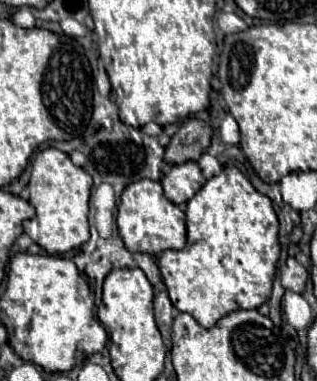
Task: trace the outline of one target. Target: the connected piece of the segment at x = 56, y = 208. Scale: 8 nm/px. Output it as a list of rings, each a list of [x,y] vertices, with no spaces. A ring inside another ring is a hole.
[[[46,148],[38,152],[32,164],[32,176],[28,182],[29,202],[36,208],[35,217],[23,222],[26,233],[36,244],[42,246],[48,254],[64,254],[80,244],[88,242],[88,198],[90,198],[92,178],[82,168],[74,166],[70,156]]]

